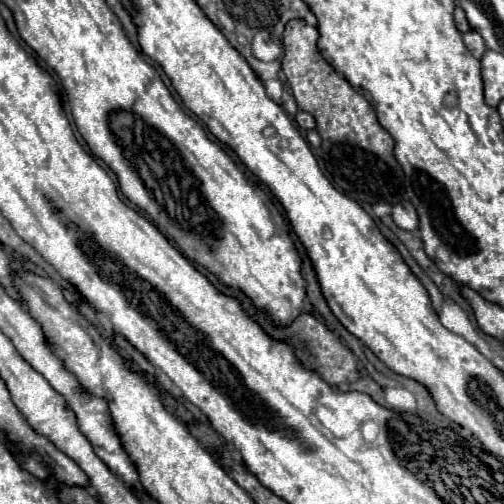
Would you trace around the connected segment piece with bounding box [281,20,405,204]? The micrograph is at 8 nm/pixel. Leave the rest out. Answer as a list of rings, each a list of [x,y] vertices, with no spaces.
[[[291,20],[283,32],[285,54],[281,60],[281,68],[287,76],[291,90],[293,90],[297,106],[301,110],[309,112],[317,120],[317,132],[323,140],[323,144],[321,144],[323,152],[321,154],[325,160],[325,168],[331,174],[333,184],[337,188],[341,188],[341,192],[345,196],[349,196],[357,202],[399,204],[403,200],[405,176],[403,176],[401,166],[397,166],[397,160],[393,154],[393,138],[377,122],[377,116],[375,116],[375,110],[371,108],[371,104],[359,92],[355,92],[353,86],[323,60],[323,56],[317,50],[317,40],[319,40],[319,30],[315,26],[309,26],[305,20]]]

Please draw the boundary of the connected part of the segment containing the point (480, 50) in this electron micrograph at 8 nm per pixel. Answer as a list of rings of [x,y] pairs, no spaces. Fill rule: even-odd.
[[[469,30],[467,34],[463,34],[463,42],[465,42],[465,46],[469,48],[469,52],[479,60],[483,54],[485,54],[485,42],[481,40],[481,36],[477,34],[477,32],[473,32],[473,30]]]

